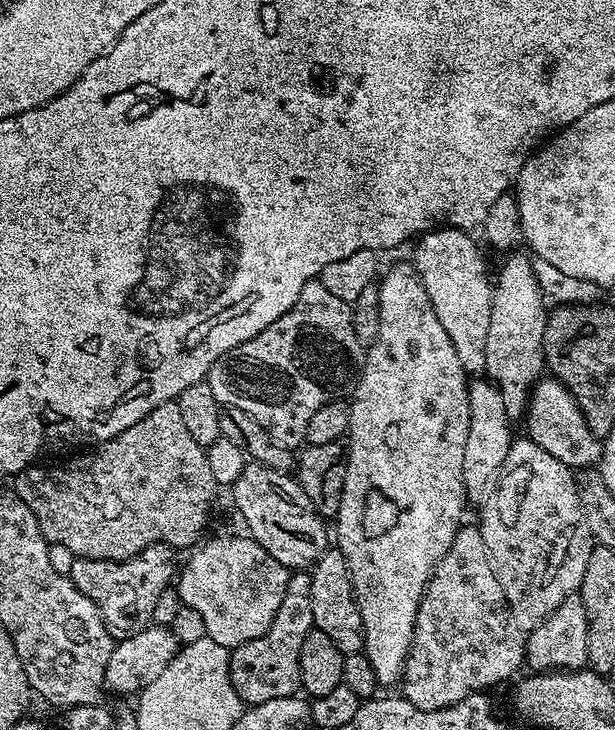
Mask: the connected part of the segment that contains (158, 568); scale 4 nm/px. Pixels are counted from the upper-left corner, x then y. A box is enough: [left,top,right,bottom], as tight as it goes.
[70,544,178,637]

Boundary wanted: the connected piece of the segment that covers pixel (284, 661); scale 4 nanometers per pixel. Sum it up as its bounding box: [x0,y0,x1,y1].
[231,616,303,705]

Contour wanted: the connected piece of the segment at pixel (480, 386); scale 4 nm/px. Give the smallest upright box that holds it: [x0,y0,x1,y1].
[464,379,514,494]

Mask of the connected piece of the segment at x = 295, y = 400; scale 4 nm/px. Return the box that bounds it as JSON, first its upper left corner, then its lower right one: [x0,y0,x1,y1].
[206,279,366,433]

